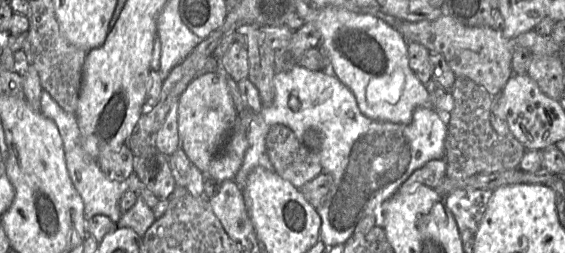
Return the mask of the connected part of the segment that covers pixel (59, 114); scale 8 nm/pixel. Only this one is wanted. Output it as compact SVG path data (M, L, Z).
M44 90L41 96L40 112L45 117L53 120L59 129L63 141L67 170L74 187L83 200L86 221L95 215L105 215L117 224L122 216L119 202L123 194L127 191L140 194L142 190L146 188L144 184L140 181L135 172L124 181L109 180L99 168L96 160L84 149L76 114L66 112L52 96Z

